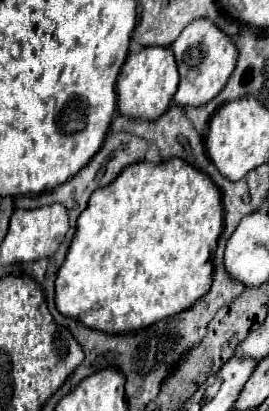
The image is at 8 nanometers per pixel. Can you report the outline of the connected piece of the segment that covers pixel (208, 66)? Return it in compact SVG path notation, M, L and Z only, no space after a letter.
M194 19L190 25L186 25L180 37L172 43L172 51L180 71L180 87L174 95L174 103L182 107L212 101L224 89L238 63L238 49L232 37L216 27L210 19Z

